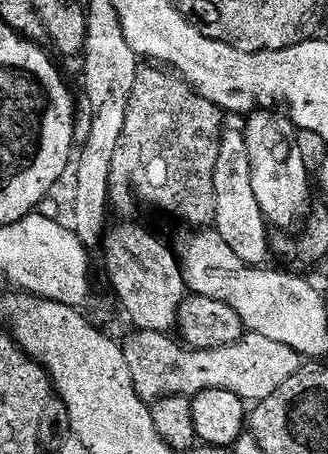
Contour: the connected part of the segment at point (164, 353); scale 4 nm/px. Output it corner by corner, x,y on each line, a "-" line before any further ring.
139,329
132,333
122,345
124,360
128,371
132,371
136,395
147,403
162,397
193,398
195,393
209,389
232,391
247,403
257,403
284,387
304,365
303,358
292,347
284,347
284,343
275,343
255,333
246,333
236,343
215,349
183,347
173,336
156,331

